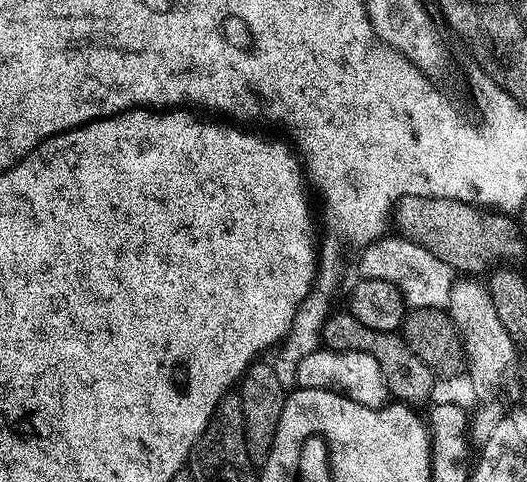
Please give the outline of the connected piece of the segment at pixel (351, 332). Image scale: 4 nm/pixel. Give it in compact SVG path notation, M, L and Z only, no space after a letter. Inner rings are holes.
M335 310L323 323L321 344L329 351L360 351L373 358L381 372L386 391L396 401L408 406L419 406L422 400L432 399L430 398L431 387L437 384L436 377L432 376L429 366L425 366L425 362L421 362L421 358L417 358L417 354L409 350L409 346L398 331L373 330L372 327L359 322L350 310L343 310L343 312Z

